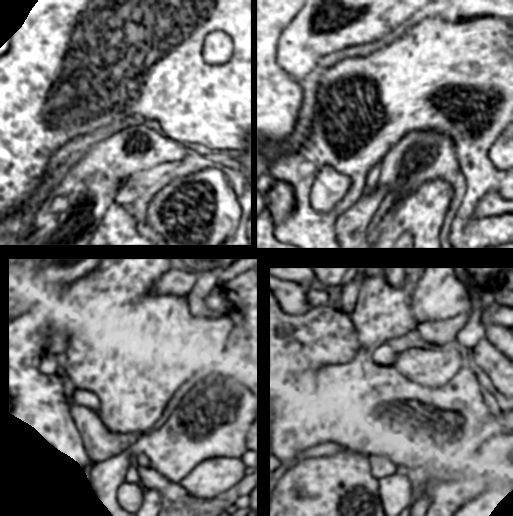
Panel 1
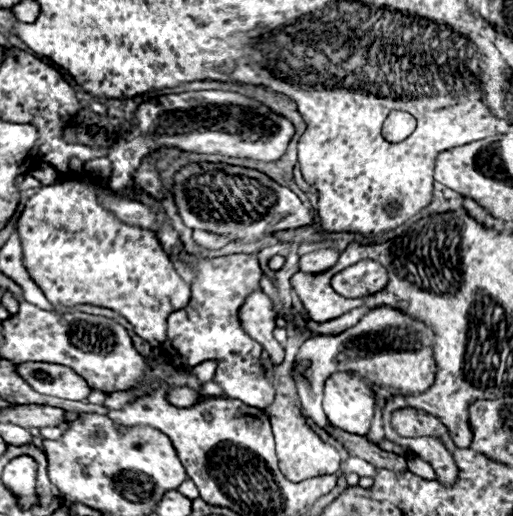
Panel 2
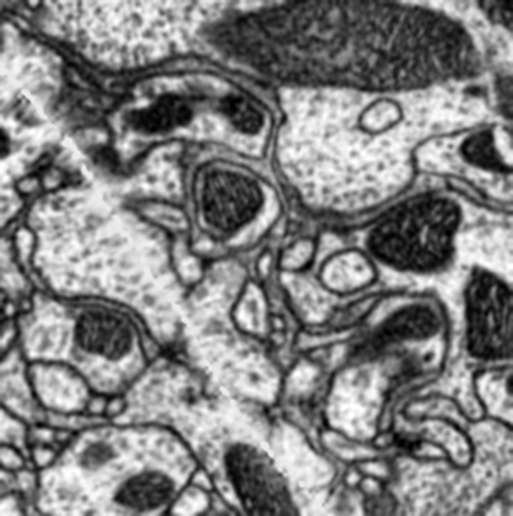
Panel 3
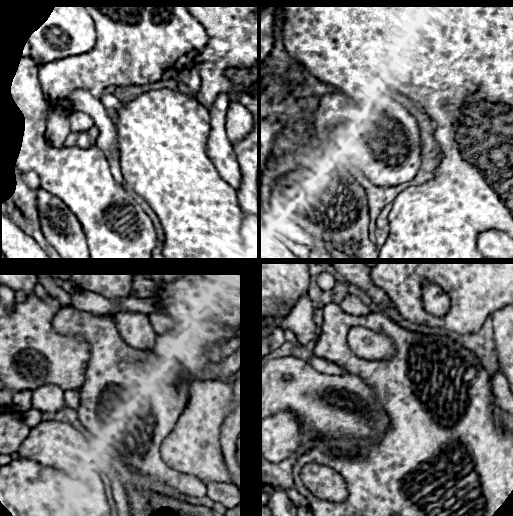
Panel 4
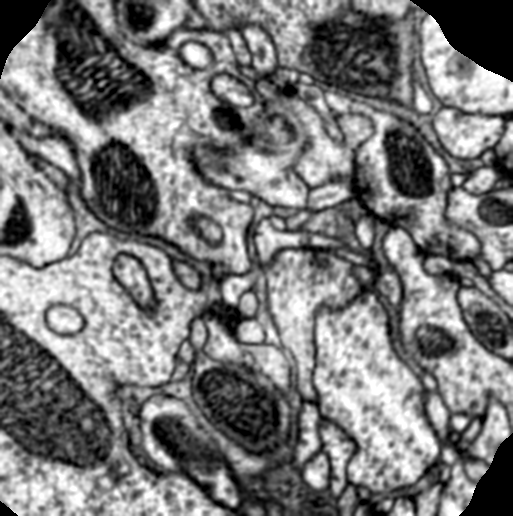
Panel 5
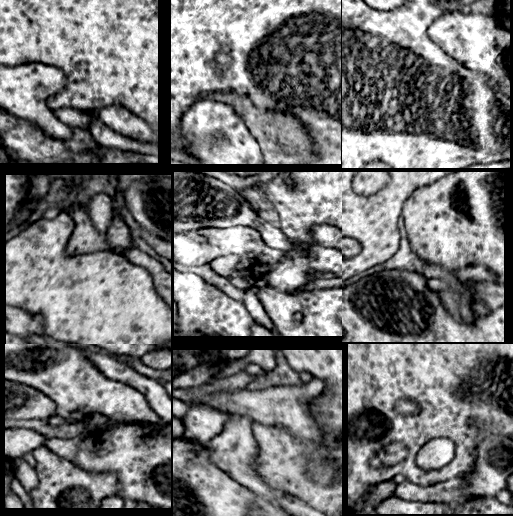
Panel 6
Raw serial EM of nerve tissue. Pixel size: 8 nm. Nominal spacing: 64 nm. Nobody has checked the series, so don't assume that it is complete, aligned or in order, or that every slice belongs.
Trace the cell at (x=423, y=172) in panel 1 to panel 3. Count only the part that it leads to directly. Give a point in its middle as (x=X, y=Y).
(x=401, y=323)

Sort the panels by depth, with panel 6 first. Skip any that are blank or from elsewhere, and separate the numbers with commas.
6, 5, 4, 2, 3, 1

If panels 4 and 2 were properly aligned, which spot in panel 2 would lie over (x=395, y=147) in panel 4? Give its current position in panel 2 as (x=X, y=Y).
(x=249, y=120)

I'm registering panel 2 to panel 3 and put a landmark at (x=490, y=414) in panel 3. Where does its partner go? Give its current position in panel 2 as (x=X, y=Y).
(x=478, y=441)

